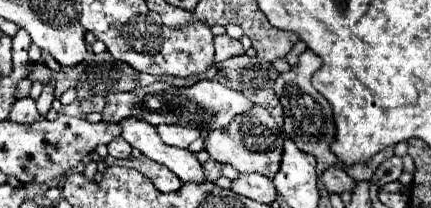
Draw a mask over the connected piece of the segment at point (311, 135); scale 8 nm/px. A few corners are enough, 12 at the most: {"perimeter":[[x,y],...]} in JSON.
{"perimeter":[[306,50],[278,76],[284,132],[312,154],[318,178],[342,164],[328,100],[312,86],[322,58]]}

